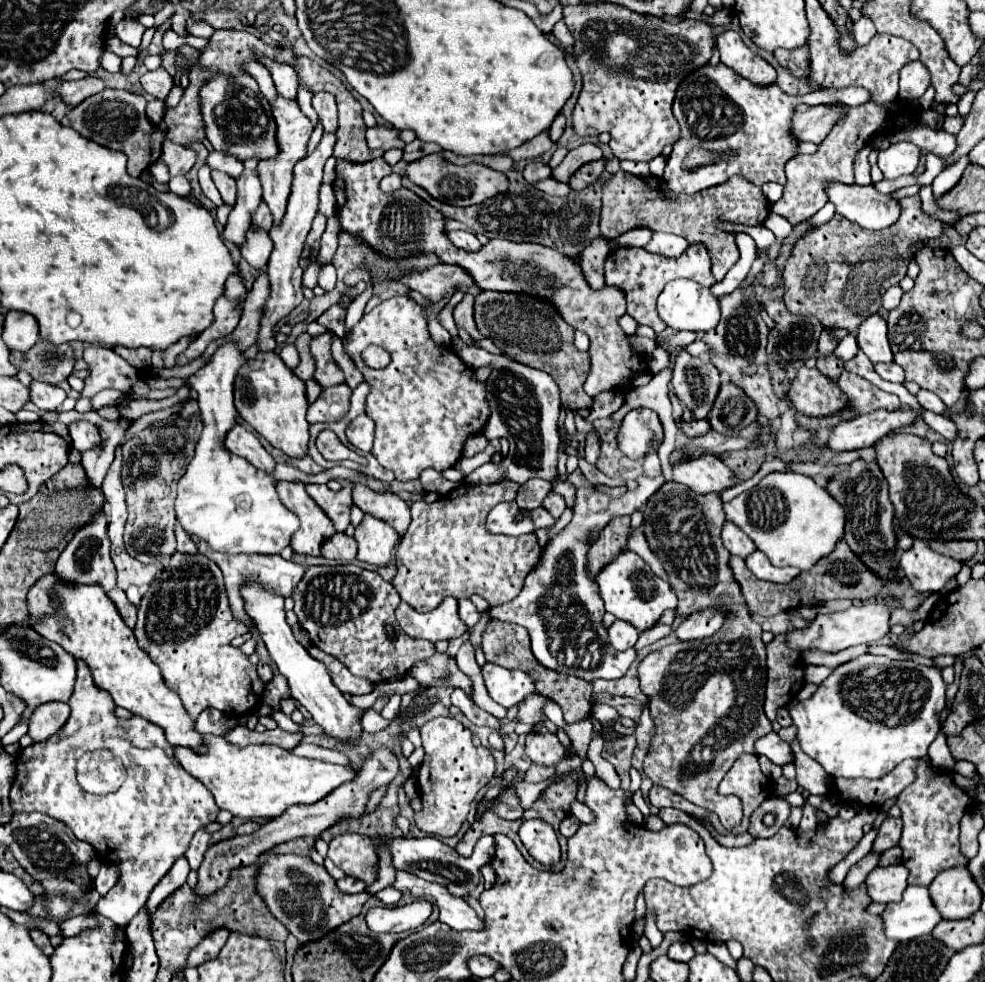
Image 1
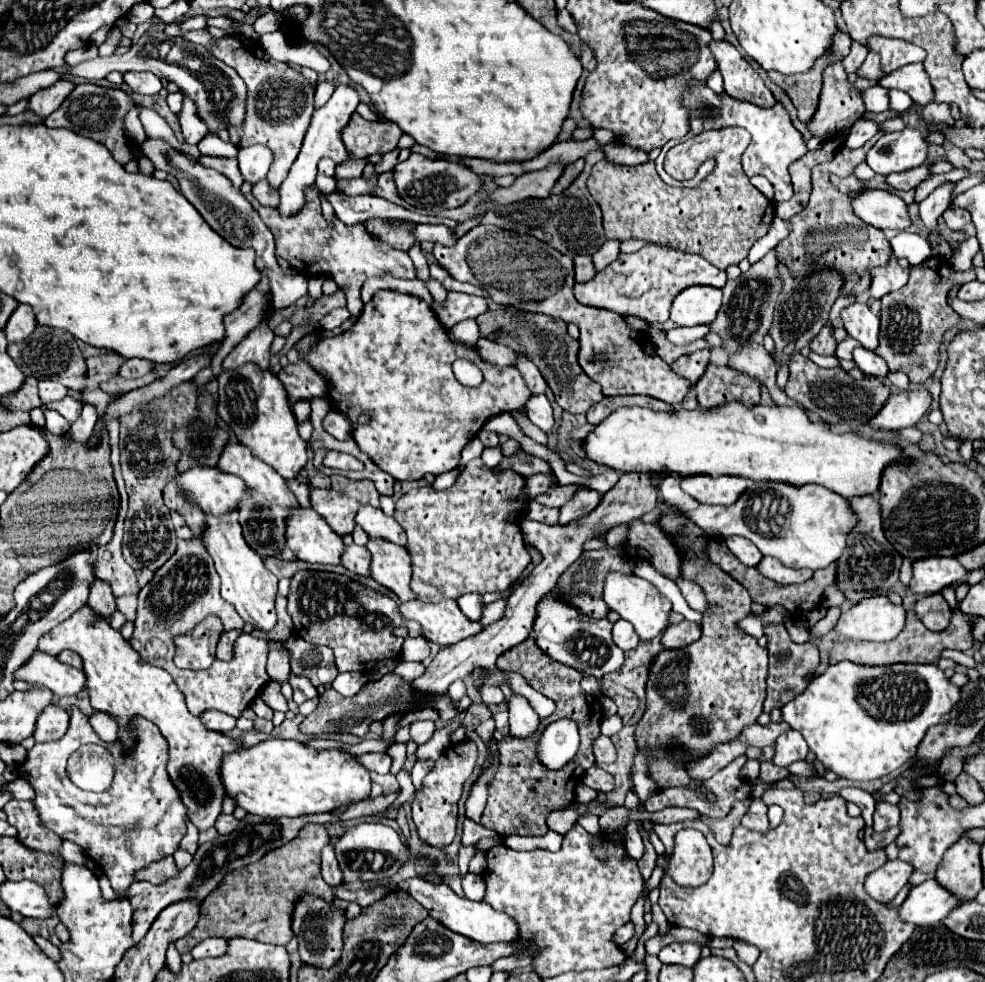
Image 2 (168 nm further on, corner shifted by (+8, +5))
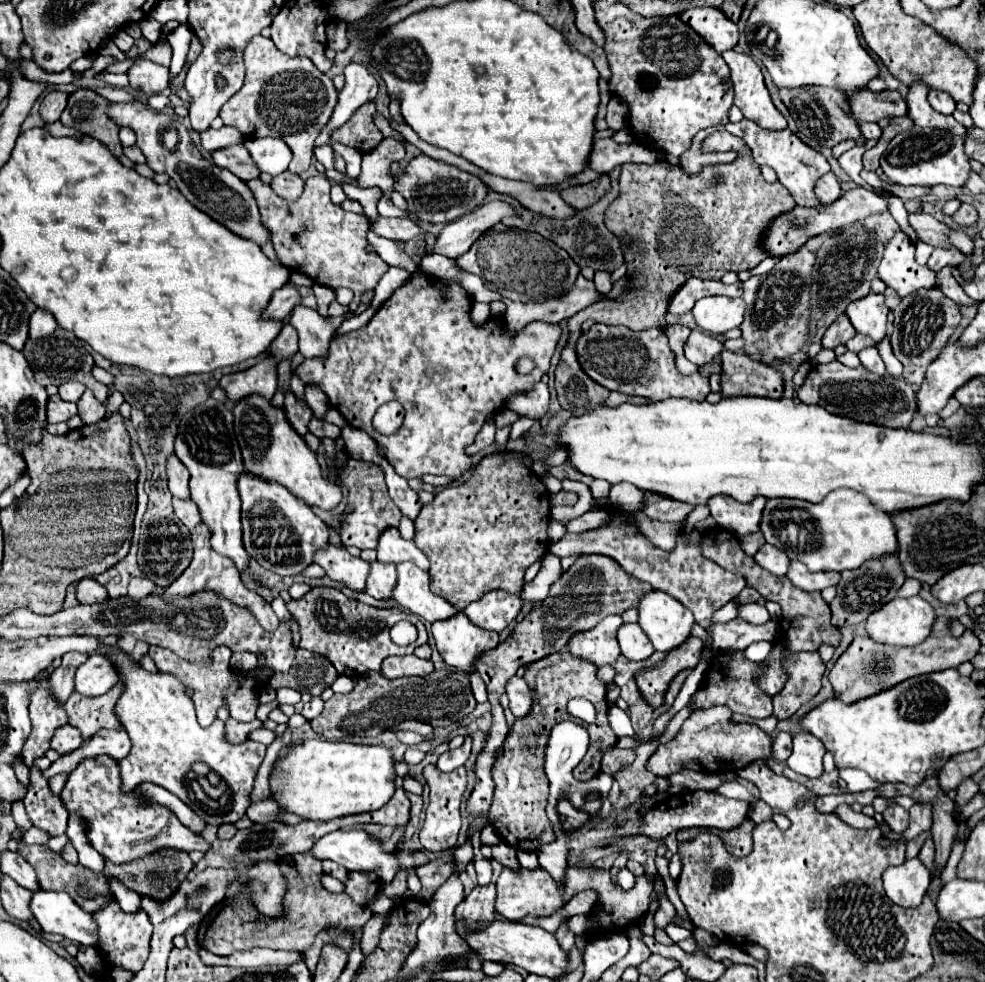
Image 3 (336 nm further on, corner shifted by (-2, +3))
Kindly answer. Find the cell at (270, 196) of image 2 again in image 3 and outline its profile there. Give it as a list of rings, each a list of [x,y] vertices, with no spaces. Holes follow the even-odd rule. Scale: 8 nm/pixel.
[[[284,171],[284,173],[280,173],[278,177],[272,179],[270,187],[284,201],[296,201],[300,197],[302,189],[304,189],[304,181],[298,175],[292,175],[292,173]]]

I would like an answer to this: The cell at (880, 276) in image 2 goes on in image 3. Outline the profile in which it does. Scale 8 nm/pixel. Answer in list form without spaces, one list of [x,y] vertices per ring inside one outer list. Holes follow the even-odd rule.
[[[898,231],[886,245],[878,277],[892,287],[898,297],[906,297],[922,287],[936,285],[936,273],[928,265],[914,261],[914,245],[906,233]]]

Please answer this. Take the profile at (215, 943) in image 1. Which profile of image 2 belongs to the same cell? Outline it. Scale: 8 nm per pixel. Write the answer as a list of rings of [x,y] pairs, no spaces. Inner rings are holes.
[[[212,937],[198,943],[190,953],[194,959],[204,959],[204,957],[222,957],[226,955],[226,951],[228,951],[228,941],[220,937]]]

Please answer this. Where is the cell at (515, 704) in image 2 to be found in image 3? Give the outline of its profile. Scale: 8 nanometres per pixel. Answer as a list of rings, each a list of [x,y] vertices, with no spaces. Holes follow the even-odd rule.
[[[512,677],[512,681],[508,681],[506,685],[506,693],[510,697],[510,711],[514,713],[516,719],[526,717],[532,711],[532,705],[534,705],[532,689],[522,677]]]

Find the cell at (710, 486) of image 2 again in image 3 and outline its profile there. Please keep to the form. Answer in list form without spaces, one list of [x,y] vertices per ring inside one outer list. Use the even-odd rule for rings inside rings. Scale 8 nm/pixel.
[[[712,497],[712,501],[708,501],[708,509],[714,521],[730,533],[736,533],[736,537],[758,531],[760,511],[764,509],[764,505],[764,497],[756,497],[756,501],[748,501],[748,505],[732,501],[732,497]]]

